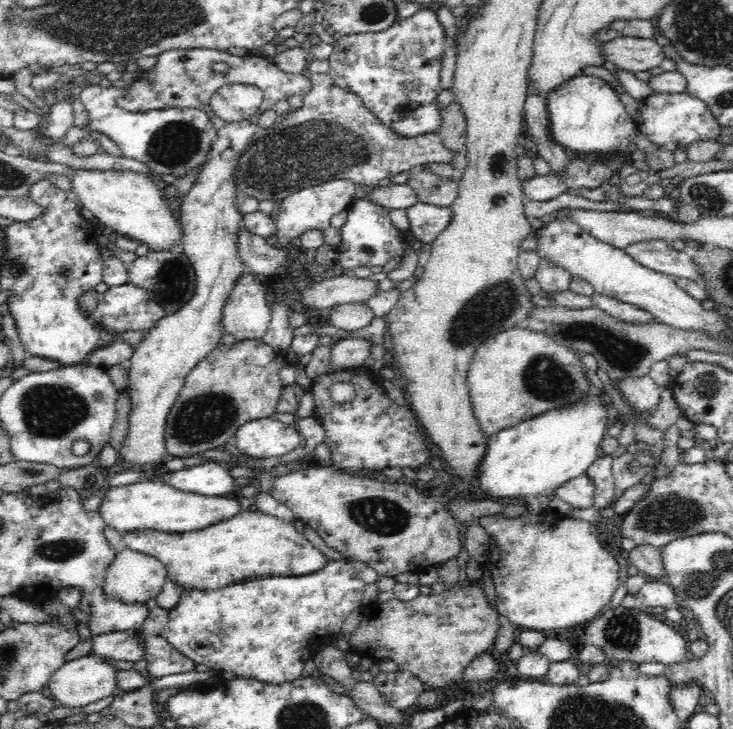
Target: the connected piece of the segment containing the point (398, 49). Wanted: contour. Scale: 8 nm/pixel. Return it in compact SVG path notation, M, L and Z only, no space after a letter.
M422 7L411 19L397 19L390 28L382 32L342 35L337 38L328 59L328 74L334 83L345 92L358 96L368 111L402 139L413 139L414 136L437 132L442 124L441 109L436 98L443 90L441 58L444 54L445 34L437 20L436 11Z

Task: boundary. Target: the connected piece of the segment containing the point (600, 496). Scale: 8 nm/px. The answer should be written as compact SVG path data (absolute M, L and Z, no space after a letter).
M610 455L601 456L586 470L586 475L594 482L594 508L610 508L618 499L615 494L614 475L611 471L613 458Z

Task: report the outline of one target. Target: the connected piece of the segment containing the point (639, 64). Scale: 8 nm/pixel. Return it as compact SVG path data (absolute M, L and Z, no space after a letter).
M618 36L606 42L601 53L606 57L606 61L635 74L660 66L666 58L662 47L657 38Z

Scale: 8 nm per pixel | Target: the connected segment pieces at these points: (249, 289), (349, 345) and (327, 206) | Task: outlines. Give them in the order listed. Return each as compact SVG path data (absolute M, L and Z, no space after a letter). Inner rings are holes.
M244 273L234 284L223 308L225 334L236 340L260 340L271 320L271 298L259 277Z
M359 337L340 339L331 348L330 366L332 373L338 370L351 370L363 368L364 360L370 356L371 343ZM335 370L335 371L334 371Z
M330 179L328 182L316 184L312 188L298 190L298 192L280 200L274 213L278 244L284 248L294 238L304 237L310 231L323 231L329 228L332 216L336 216L344 210L347 211L355 201L354 186L355 184L350 180Z

